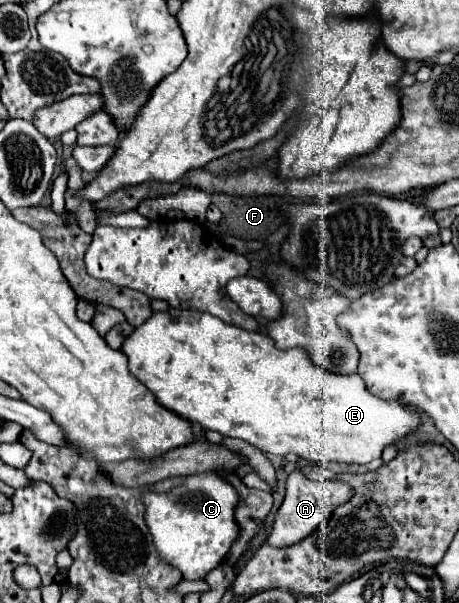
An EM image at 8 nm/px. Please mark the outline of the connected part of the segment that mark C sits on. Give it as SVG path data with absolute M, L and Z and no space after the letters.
M215 472L193 474L169 494L141 494L141 498L147 506L145 520L153 534L155 548L161 558L177 566L187 580L203 580L205 574L223 560L239 534L233 516L239 498L237 490Z

